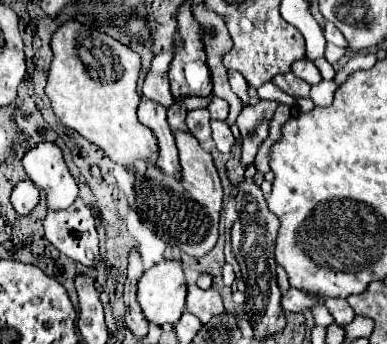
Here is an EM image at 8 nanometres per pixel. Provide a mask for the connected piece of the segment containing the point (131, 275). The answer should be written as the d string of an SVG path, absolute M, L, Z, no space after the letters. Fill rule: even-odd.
M136 251L130 253L130 259L128 259L128 279L126 281L132 281L132 283L138 283L140 275L142 275L142 261L140 261L140 255Z

